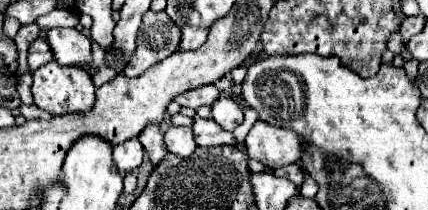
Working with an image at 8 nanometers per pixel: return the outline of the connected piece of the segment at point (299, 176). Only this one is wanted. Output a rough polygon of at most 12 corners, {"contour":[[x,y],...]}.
{"contour":[[298,165],[274,169],[276,177],[286,177],[302,187],[304,173]]}

